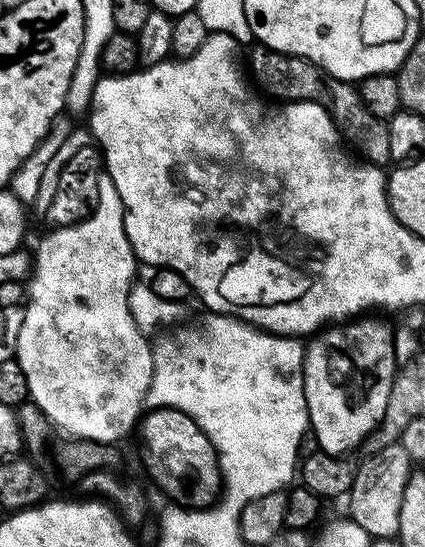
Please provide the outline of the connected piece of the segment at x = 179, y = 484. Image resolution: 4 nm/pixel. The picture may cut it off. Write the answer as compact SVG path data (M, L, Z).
M153 408L139 421L139 432L144 443L144 464L157 486L172 499L169 501L186 508L215 505L222 492L220 458L208 435L185 412L176 408Z

